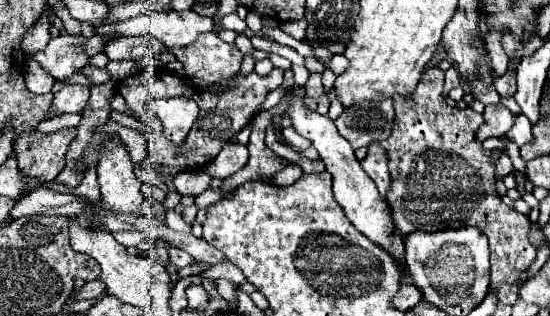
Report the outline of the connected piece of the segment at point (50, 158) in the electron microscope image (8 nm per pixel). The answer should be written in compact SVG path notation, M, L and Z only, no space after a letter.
M62 128L54 134L22 134L16 142L20 174L40 184L54 180L66 166L66 152L74 138L76 128Z

